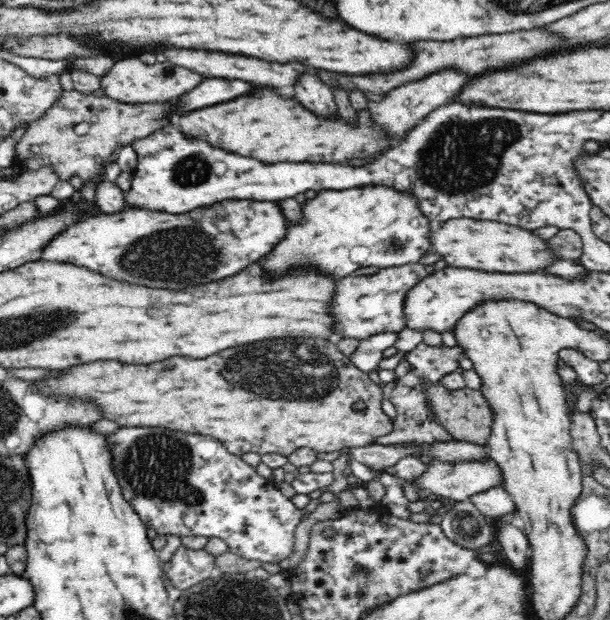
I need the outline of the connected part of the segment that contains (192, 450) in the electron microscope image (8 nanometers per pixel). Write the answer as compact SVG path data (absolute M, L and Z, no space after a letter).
M119 428L115 434L111 434L105 443L111 451L111 467L116 475L117 483L121 487L121 493L125 500L135 509L141 521L147 529L152 528L157 534L170 534L178 536L204 536L205 538L221 538L227 544L231 553L247 560L258 560L259 562L273 562L279 564L293 552L295 528L305 516L303 509L295 506L292 499L285 497L271 481L260 476L255 468L245 463L240 456L230 453L219 440L213 440L209 436L193 436L183 432L173 432L165 428Z

